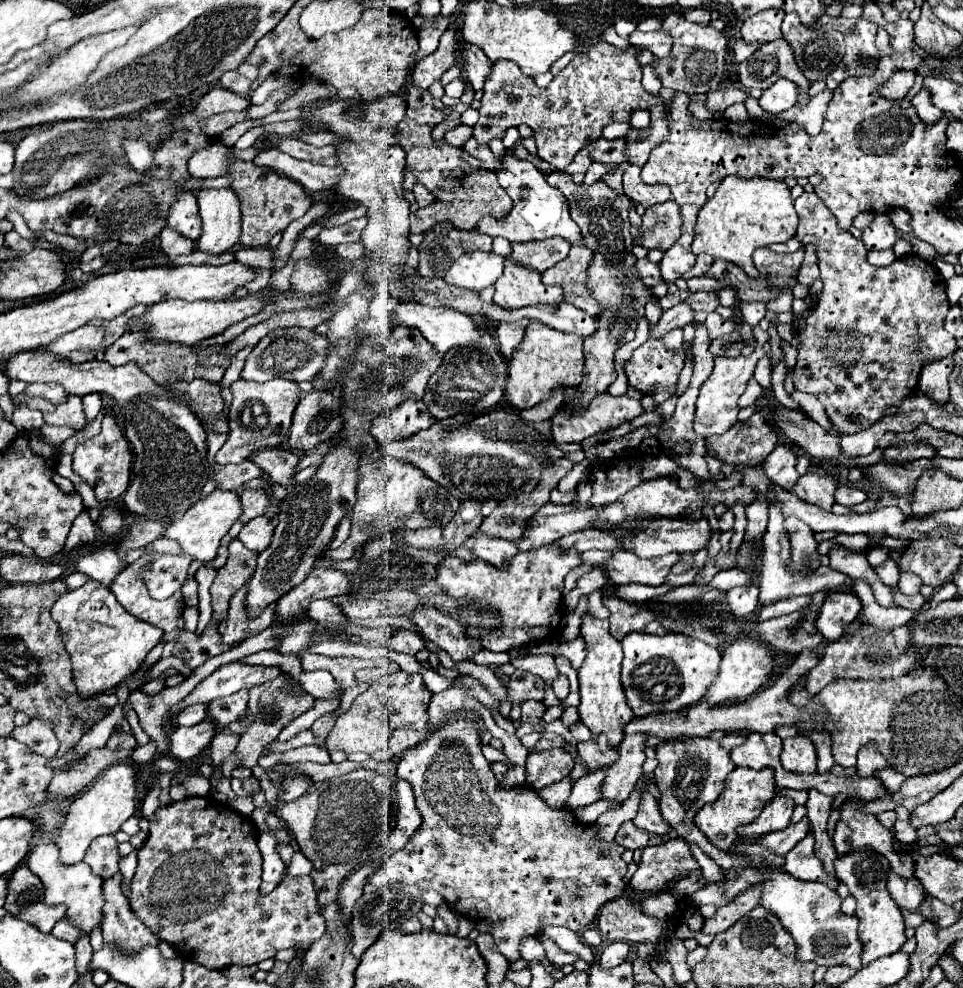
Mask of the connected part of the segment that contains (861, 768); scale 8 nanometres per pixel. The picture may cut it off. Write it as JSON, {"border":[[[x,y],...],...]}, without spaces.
{"border":[[[870,742],[870,744],[866,744],[860,752],[858,752],[858,764],[856,764],[856,774],[860,776],[860,778],[868,778],[868,776],[874,776],[878,770],[882,770],[882,768],[886,768],[888,766],[888,762],[886,762],[886,758],[878,752],[878,748]]]}

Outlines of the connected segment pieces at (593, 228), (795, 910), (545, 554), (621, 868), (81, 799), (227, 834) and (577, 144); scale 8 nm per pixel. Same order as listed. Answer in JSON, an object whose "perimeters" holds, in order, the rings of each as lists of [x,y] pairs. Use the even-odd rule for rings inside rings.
{"perimeters":[[[[550,172],[546,176],[546,180],[548,180],[550,186],[558,188],[566,196],[568,206],[570,206],[570,216],[574,218],[574,222],[580,226],[580,232],[582,232],[580,244],[590,248],[592,254],[594,254],[592,262],[588,266],[586,288],[588,288],[590,296],[602,306],[602,312],[596,316],[596,324],[598,324],[596,332],[592,336],[584,338],[584,356],[586,356],[586,370],[584,372],[586,372],[588,380],[584,380],[580,386],[576,386],[572,390],[572,396],[580,396],[580,404],[576,404],[576,406],[584,406],[584,404],[588,404],[588,400],[592,400],[592,396],[606,392],[608,386],[616,380],[616,374],[614,374],[616,372],[614,370],[614,352],[616,352],[618,346],[622,346],[624,342],[630,342],[634,338],[636,326],[638,326],[640,318],[644,316],[644,308],[652,300],[652,288],[648,288],[642,282],[638,270],[634,268],[636,266],[636,256],[632,254],[634,244],[632,244],[632,236],[630,236],[630,220],[628,220],[630,202],[628,202],[628,198],[620,196],[616,190],[612,190],[606,184],[600,184],[600,182],[592,184],[592,188],[586,186],[586,184],[578,186],[578,184],[572,182],[572,176],[566,174],[566,172]]],[[[774,870],[770,880],[764,882],[760,906],[774,912],[782,926],[792,934],[798,946],[798,958],[816,962],[820,966],[846,964],[854,970],[862,968],[862,942],[858,936],[856,916],[846,916],[840,910],[840,896],[822,882],[800,882],[786,872]]],[[[556,546],[538,548],[534,552],[518,552],[510,560],[508,570],[498,570],[496,566],[484,560],[464,562],[460,558],[446,558],[436,566],[436,582],[448,590],[448,594],[456,600],[468,600],[468,610],[460,610],[460,622],[466,628],[466,636],[480,642],[482,648],[492,652],[508,652],[510,648],[526,646],[528,642],[547,639],[556,632],[561,621],[558,612],[564,590],[564,576],[572,568],[581,565],[581,554],[572,550],[562,550]],[[486,610],[496,610],[500,626],[484,628],[480,624],[482,614]]],[[[456,714],[452,718],[448,718],[442,728],[434,730],[430,738],[426,738],[424,742],[420,742],[418,746],[412,746],[408,750],[404,750],[400,762],[398,762],[398,776],[404,778],[406,782],[412,784],[412,790],[414,790],[414,796],[416,796],[416,806],[422,814],[422,824],[420,828],[410,836],[408,844],[394,852],[376,872],[374,876],[370,878],[370,882],[374,886],[384,886],[386,884],[386,876],[394,878],[394,880],[400,880],[402,884],[414,884],[418,886],[420,890],[436,890],[438,894],[444,896],[444,900],[460,914],[468,916],[470,920],[492,920],[494,922],[494,930],[492,930],[492,936],[494,936],[494,942],[498,946],[498,950],[508,958],[508,962],[514,962],[520,958],[520,952],[518,952],[518,944],[524,936],[536,936],[540,934],[542,926],[546,924],[552,924],[552,926],[566,926],[574,932],[582,932],[586,930],[594,918],[596,918],[596,912],[598,908],[608,902],[608,900],[614,900],[616,896],[622,896],[626,892],[626,862],[622,860],[622,854],[626,848],[620,848],[616,842],[610,842],[610,844],[604,844],[604,842],[596,842],[594,840],[594,828],[582,828],[578,824],[578,820],[574,818],[572,810],[552,810],[544,804],[544,800],[536,794],[536,790],[528,788],[528,786],[520,786],[520,788],[510,788],[510,790],[498,790],[496,788],[496,780],[494,780],[494,772],[488,764],[488,760],[484,758],[482,754],[482,748],[480,748],[480,728],[482,728],[482,722],[476,718],[476,716],[470,716],[470,714]]],[[[120,762],[120,764],[112,764],[108,766],[98,778],[96,782],[92,782],[92,786],[86,788],[86,792],[82,792],[68,808],[68,816],[64,826],[60,828],[60,836],[58,836],[58,844],[60,844],[60,860],[64,860],[66,864],[74,864],[80,862],[90,846],[90,842],[96,836],[102,834],[114,834],[120,830],[122,822],[128,820],[134,814],[134,796],[136,796],[136,774],[132,770],[130,764]]],[[[186,798],[158,808],[150,820],[148,840],[138,850],[138,868],[130,882],[130,908],[158,938],[172,944],[184,960],[196,960],[212,970],[232,964],[258,964],[284,948],[308,950],[326,932],[316,896],[298,900],[296,896],[260,894],[262,854],[256,844],[256,826],[250,816],[242,816],[228,804],[214,798]]],[[[608,42],[592,44],[588,52],[580,52],[560,70],[546,88],[538,88],[534,78],[524,76],[516,64],[508,60],[494,62],[484,82],[480,120],[474,126],[474,138],[488,144],[492,138],[502,138],[506,128],[528,124],[534,130],[538,156],[556,170],[564,170],[588,140],[600,138],[606,124],[630,122],[636,108],[650,110],[652,106],[664,106],[660,94],[648,94],[640,84],[640,52],[640,46],[628,46],[626,56],[622,56],[624,50]]]]}

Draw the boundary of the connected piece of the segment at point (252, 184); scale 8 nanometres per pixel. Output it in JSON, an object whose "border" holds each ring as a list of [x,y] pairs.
{"border":[[[236,160],[230,166],[228,176],[232,176],[232,190],[238,194],[240,202],[242,202],[242,206],[240,206],[242,231],[239,243],[244,246],[252,246],[252,248],[266,246],[274,234],[284,232],[284,228],[290,222],[304,216],[310,208],[308,194],[304,192],[304,188],[284,176],[278,176],[270,168],[260,168],[254,162]]]}

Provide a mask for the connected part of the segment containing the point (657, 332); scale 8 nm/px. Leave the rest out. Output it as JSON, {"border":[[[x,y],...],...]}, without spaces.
{"border":[[[682,302],[682,304],[676,304],[674,308],[666,310],[666,312],[660,316],[658,324],[656,324],[654,328],[650,328],[650,336],[660,338],[660,336],[666,334],[668,330],[672,330],[672,328],[682,328],[682,326],[692,324],[692,322],[694,322],[694,310],[692,310],[692,306],[690,306],[688,302]]]}

